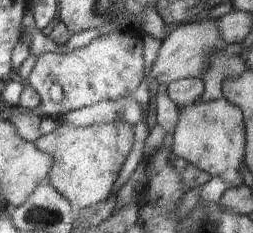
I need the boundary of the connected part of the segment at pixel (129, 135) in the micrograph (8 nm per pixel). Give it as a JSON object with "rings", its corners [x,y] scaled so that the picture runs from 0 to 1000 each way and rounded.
{"rings":[[[241,506],[225,515],[225,549],[202,575],[146,592],[146,631],[217,687],[209,764],[194,773],[194,790],[281,863],[296,910],[368,888],[431,850],[522,639],[526,545],[506,524],[470,519],[360,532],[328,549]]]}

